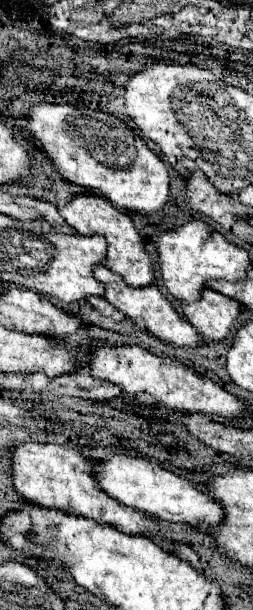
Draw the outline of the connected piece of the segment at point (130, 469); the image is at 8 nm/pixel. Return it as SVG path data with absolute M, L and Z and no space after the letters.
M114 454L112 458L98 462L96 480L110 498L116 498L124 506L138 508L166 522L178 522L188 524L192 528L208 530L220 528L224 522L224 508L206 490L198 490L198 486L192 484L190 480L180 478L174 472L164 470L162 466L152 464L140 456Z

